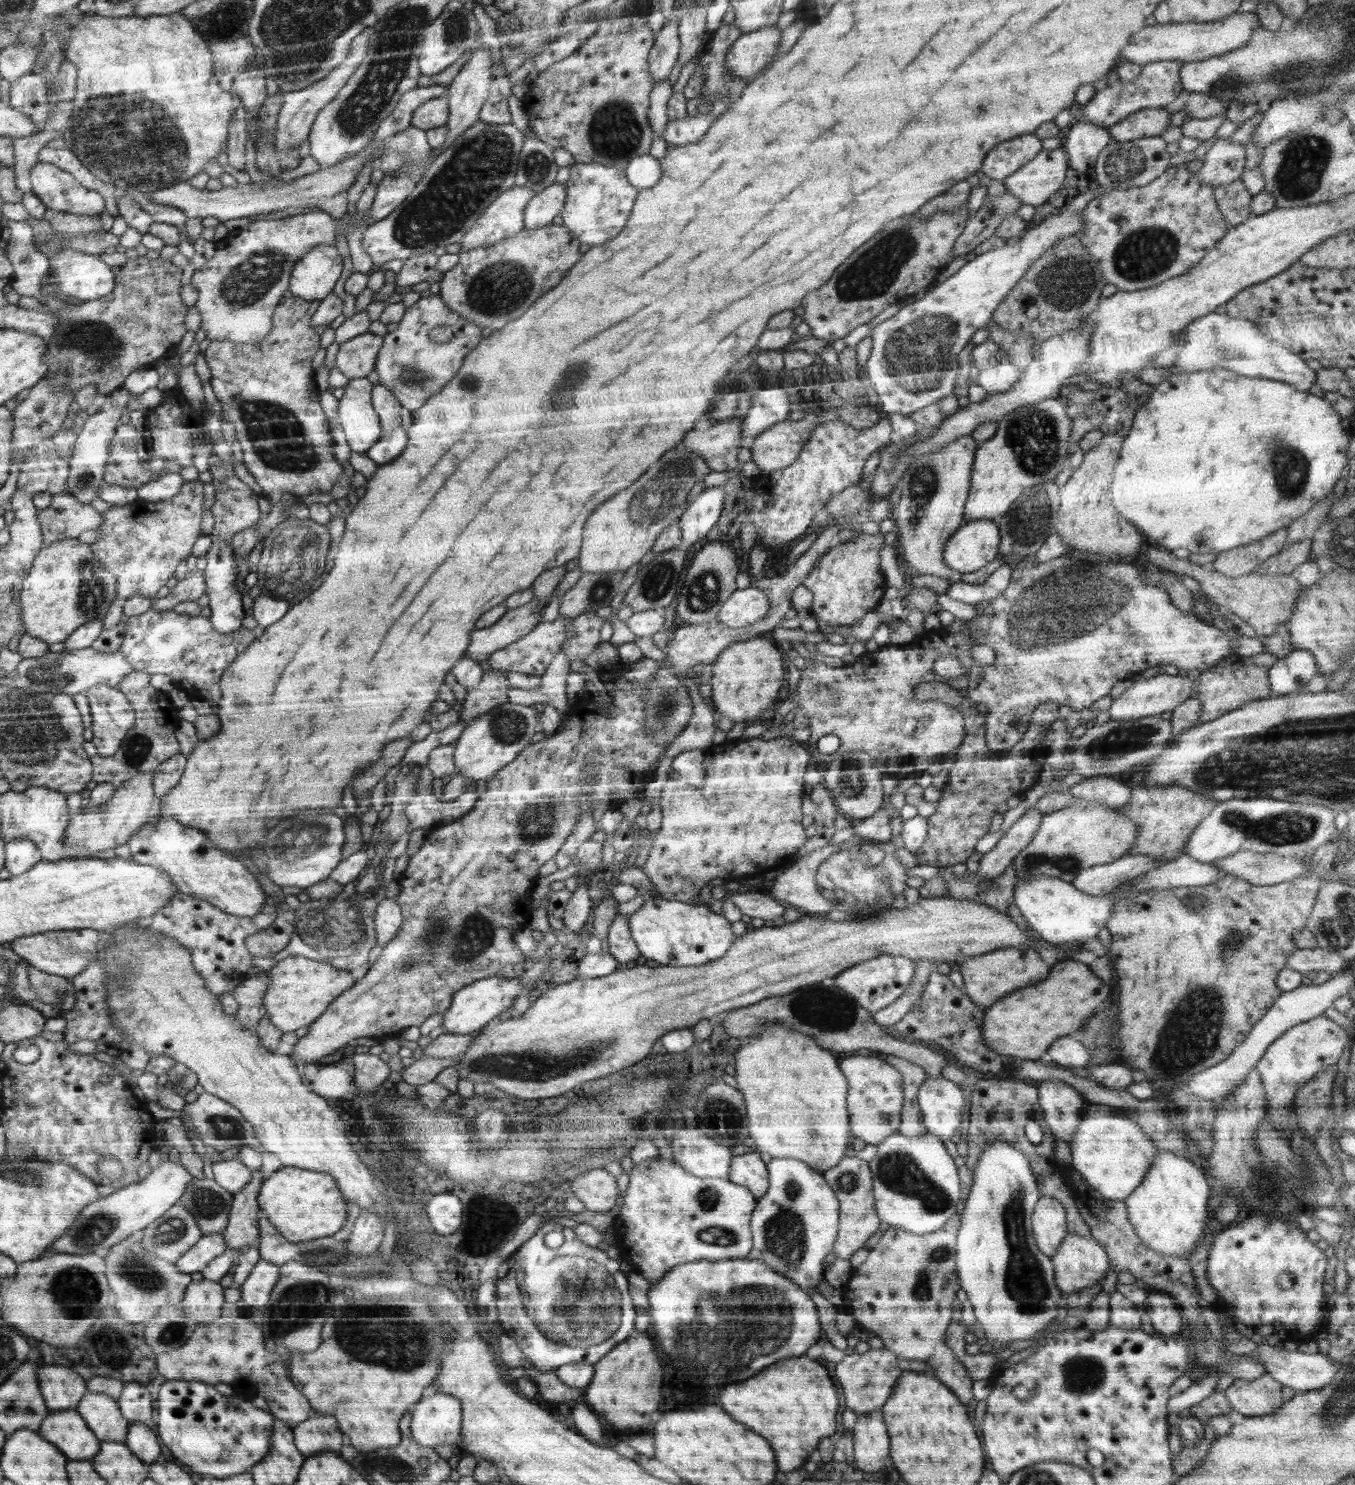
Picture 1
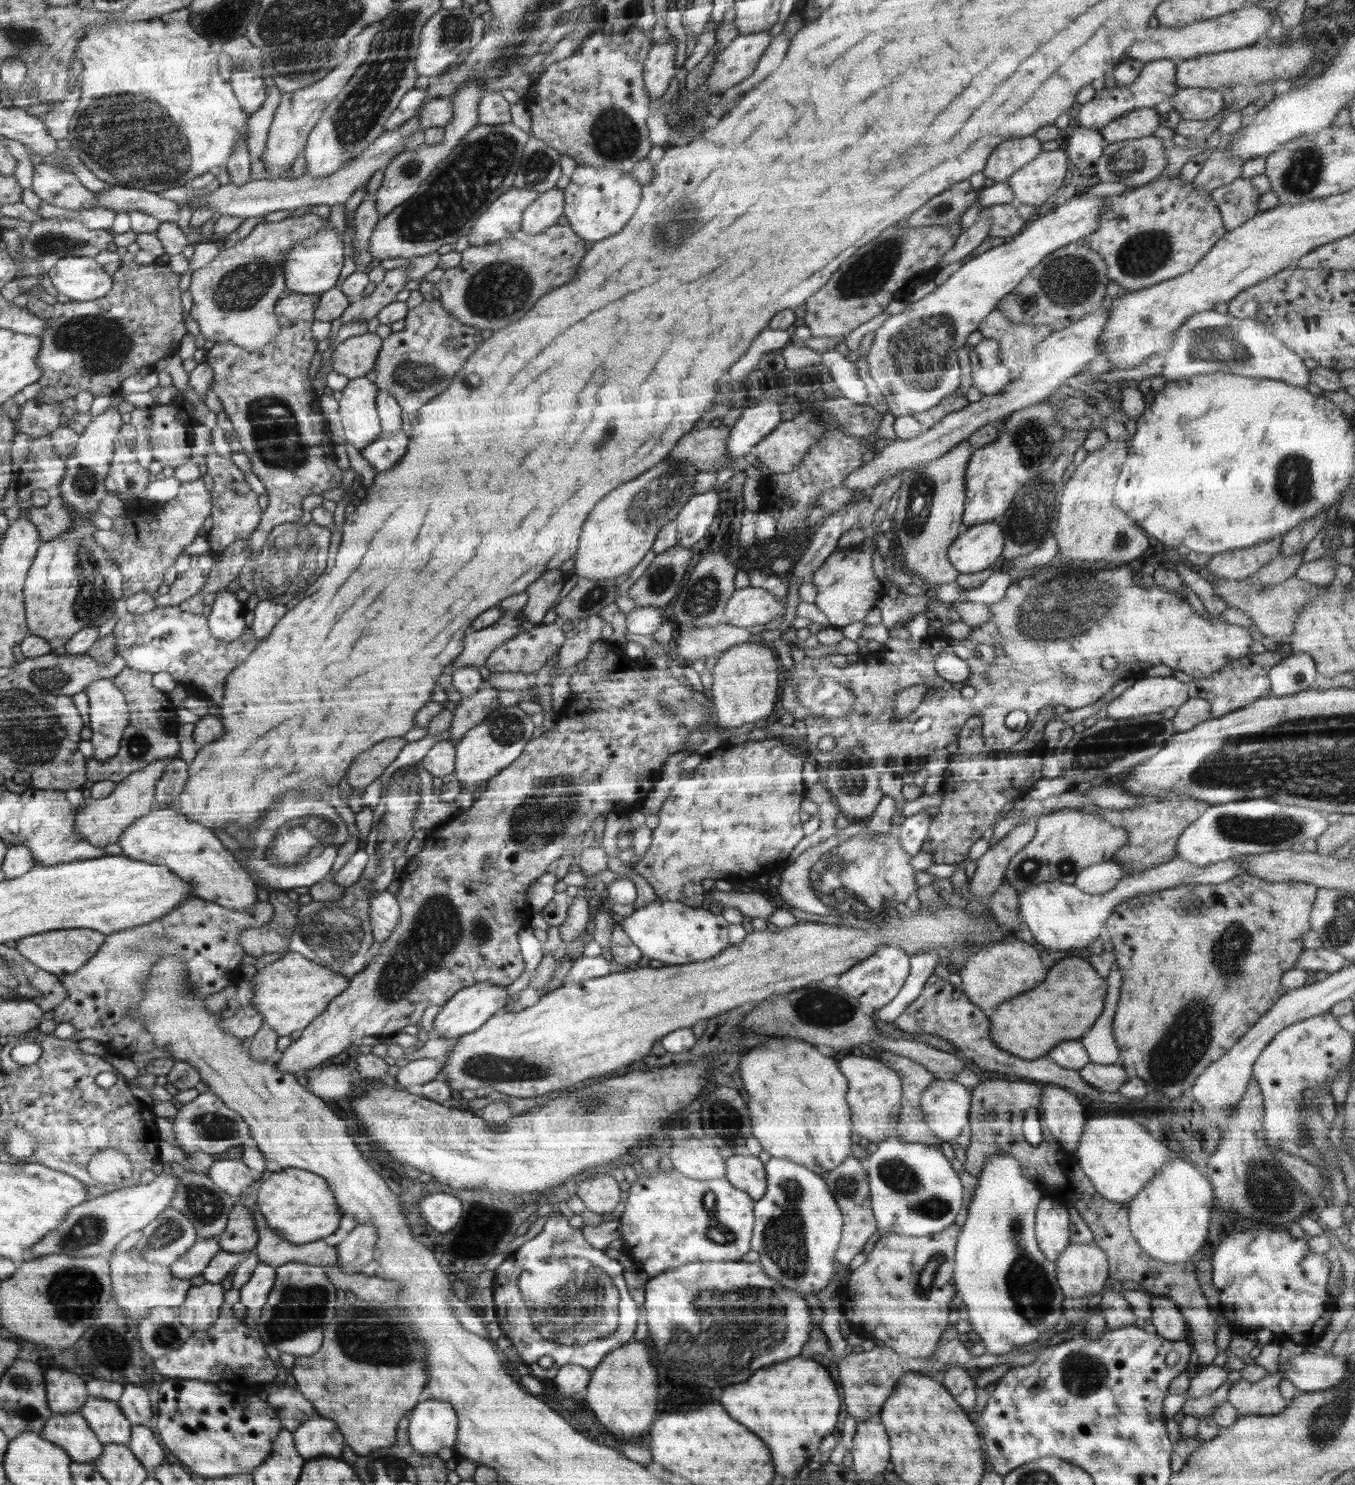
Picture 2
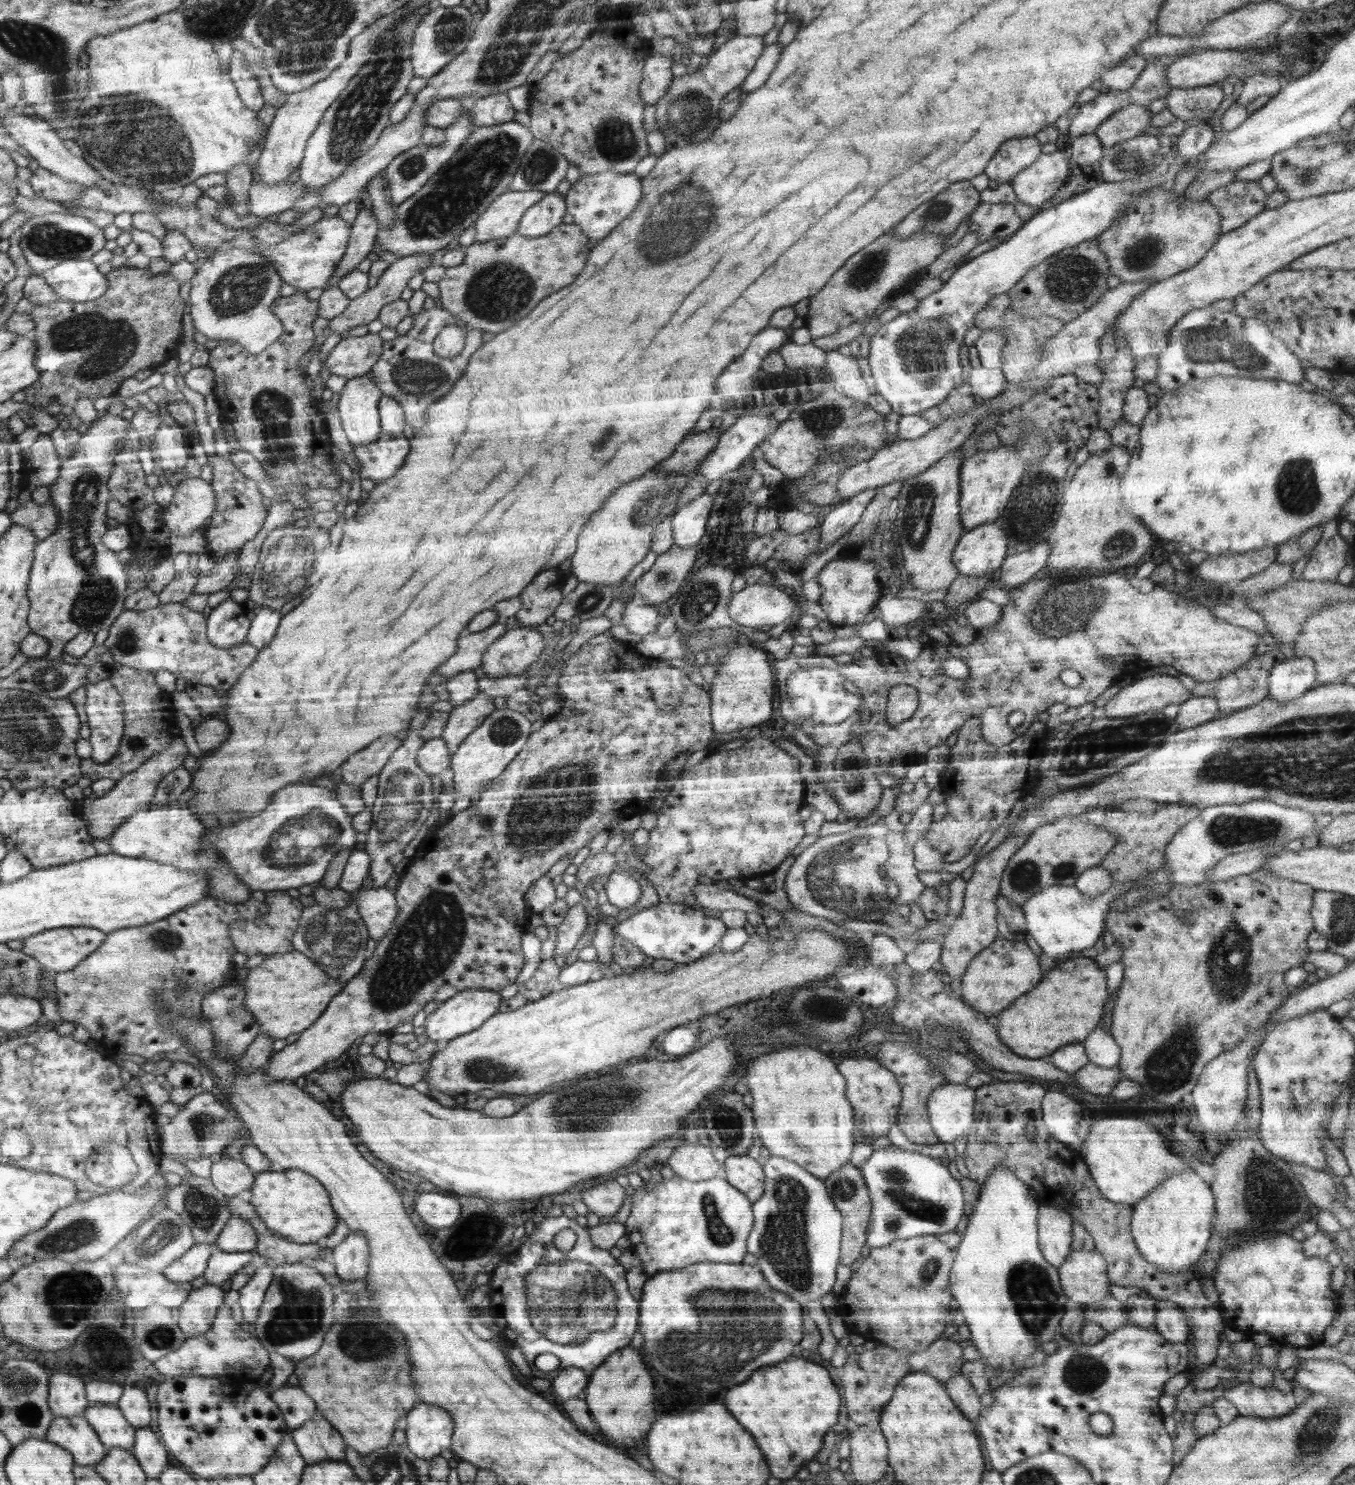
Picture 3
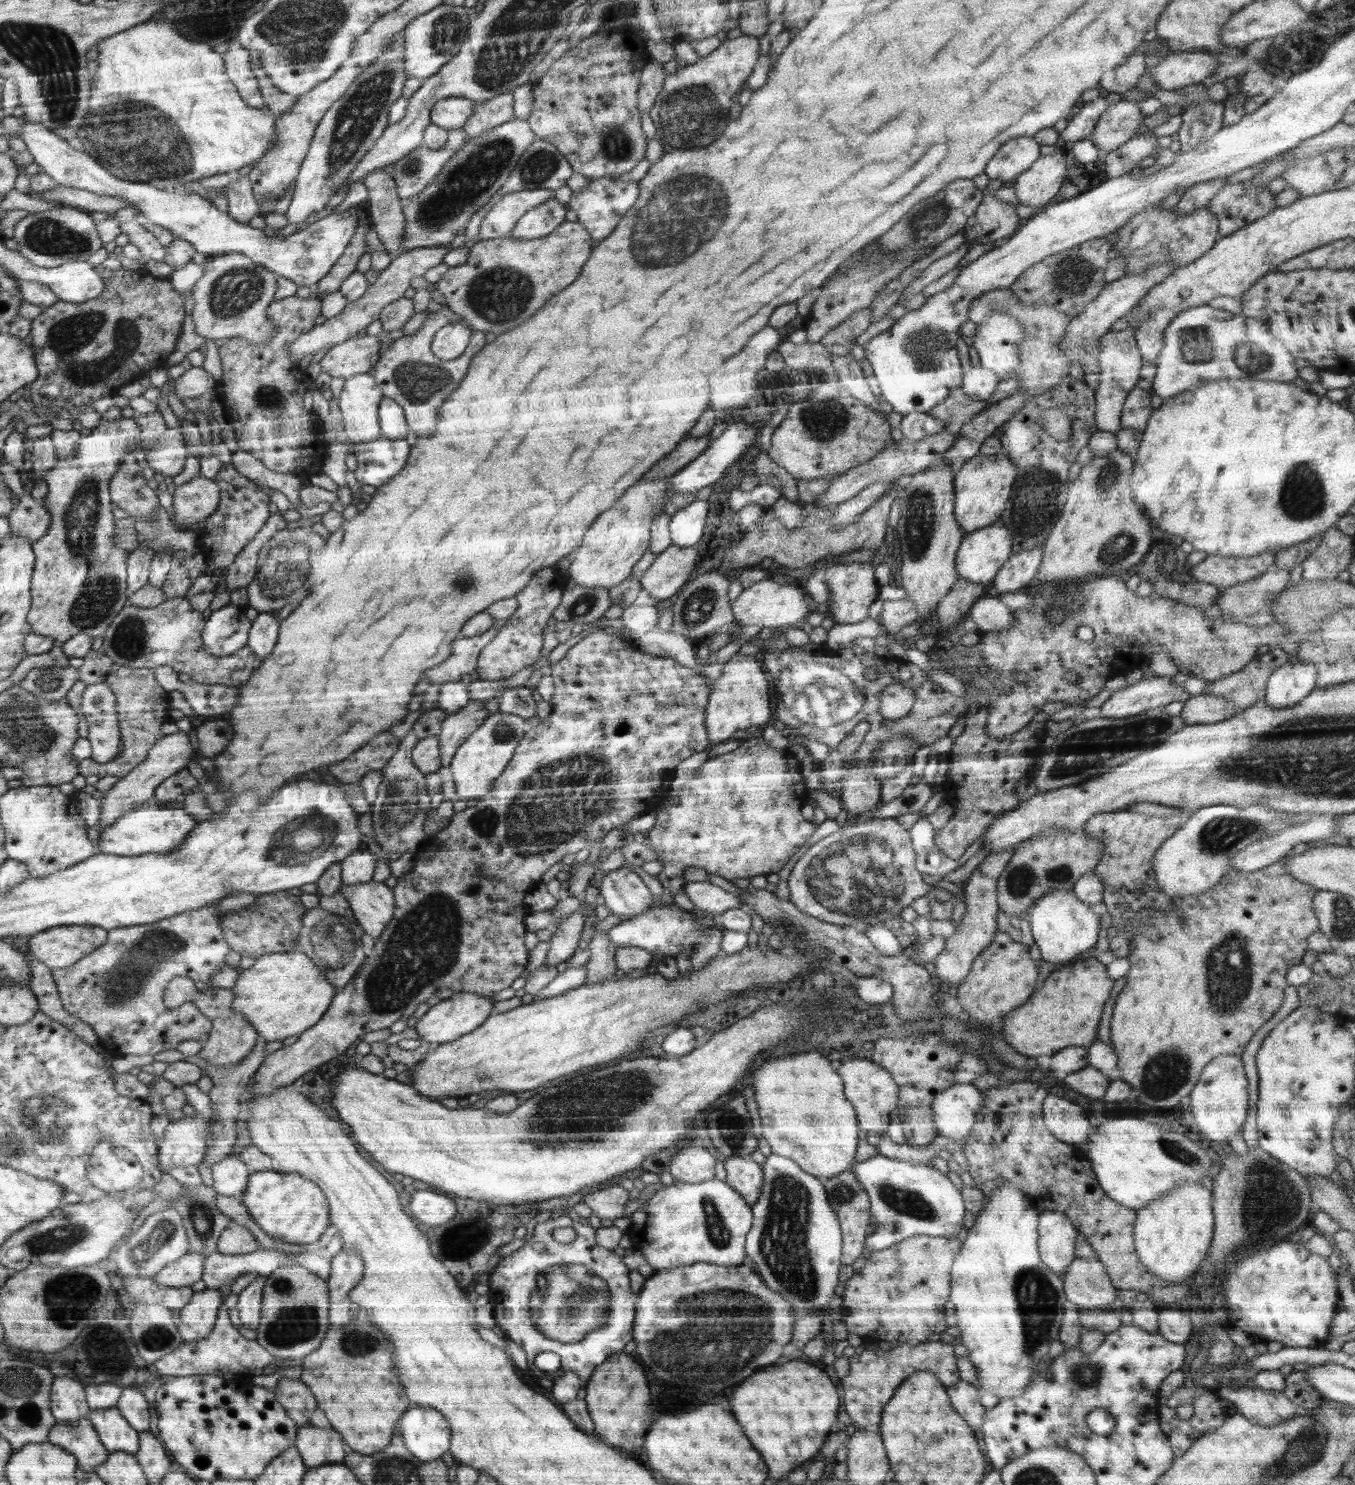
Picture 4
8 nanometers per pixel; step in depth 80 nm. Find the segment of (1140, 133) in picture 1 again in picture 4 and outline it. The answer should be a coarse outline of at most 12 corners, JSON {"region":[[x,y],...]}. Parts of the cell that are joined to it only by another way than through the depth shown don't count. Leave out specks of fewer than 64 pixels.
{"region":[[1140,102],[1105,110],[1088,139],[1112,152],[1138,134]]}

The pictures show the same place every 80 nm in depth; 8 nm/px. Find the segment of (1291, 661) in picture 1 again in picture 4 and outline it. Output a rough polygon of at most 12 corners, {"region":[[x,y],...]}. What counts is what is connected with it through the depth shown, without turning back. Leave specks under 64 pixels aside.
{"region":[[1292,660],[1268,678],[1264,702],[1279,709],[1316,689],[1315,664]]}

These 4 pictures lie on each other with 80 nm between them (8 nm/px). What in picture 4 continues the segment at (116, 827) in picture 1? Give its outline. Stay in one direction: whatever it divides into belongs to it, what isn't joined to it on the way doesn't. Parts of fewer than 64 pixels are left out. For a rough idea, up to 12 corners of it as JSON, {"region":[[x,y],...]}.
{"region":[[186,734],[163,736],[147,759],[101,798],[95,828],[153,802],[156,787],[184,770]]}

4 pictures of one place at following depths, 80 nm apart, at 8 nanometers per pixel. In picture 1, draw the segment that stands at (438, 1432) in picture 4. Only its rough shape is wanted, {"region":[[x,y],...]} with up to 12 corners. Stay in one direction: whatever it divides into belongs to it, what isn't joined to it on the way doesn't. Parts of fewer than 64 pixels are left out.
{"region":[[430,1393],[412,1412],[423,1447],[459,1445],[460,1400]]}

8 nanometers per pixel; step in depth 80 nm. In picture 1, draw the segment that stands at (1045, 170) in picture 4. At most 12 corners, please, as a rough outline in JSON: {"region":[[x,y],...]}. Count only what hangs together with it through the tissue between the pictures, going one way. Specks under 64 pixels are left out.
{"region":[[1062,147],[1043,149],[1004,180],[1009,194],[1040,206],[1069,173]]}

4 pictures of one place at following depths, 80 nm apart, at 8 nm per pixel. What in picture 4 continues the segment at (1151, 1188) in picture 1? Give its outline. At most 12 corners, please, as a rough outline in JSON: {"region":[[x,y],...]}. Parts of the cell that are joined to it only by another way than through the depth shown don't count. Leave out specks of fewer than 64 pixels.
{"region":[[1200,1183],[1136,1211],[1134,1246],[1181,1283],[1208,1255],[1215,1216]]}

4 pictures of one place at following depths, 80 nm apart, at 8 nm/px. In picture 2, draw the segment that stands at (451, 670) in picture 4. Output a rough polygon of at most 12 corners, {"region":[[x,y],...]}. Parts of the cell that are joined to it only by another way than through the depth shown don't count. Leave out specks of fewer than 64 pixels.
{"region":[[510,612],[464,640],[454,668],[484,665],[496,648],[530,625]]}

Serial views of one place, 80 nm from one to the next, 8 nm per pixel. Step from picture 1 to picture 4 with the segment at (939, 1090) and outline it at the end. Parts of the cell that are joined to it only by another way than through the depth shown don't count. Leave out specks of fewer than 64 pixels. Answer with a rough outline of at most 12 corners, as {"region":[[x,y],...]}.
{"region":[[972,1083],[936,1095],[938,1135],[953,1141],[978,1122],[982,1093]]}

